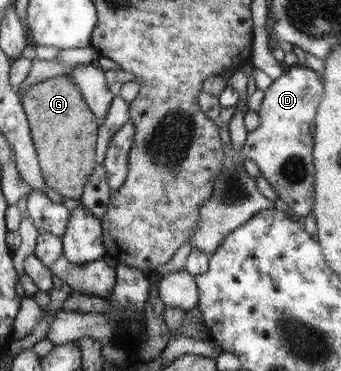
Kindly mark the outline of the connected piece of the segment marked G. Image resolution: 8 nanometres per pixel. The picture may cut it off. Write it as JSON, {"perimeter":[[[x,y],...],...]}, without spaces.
{"perimeter":[[[69,75],[53,76],[30,85],[25,90],[19,98],[27,114],[45,183],[62,196],[78,200],[97,165],[99,121],[88,109],[76,83]]]}

